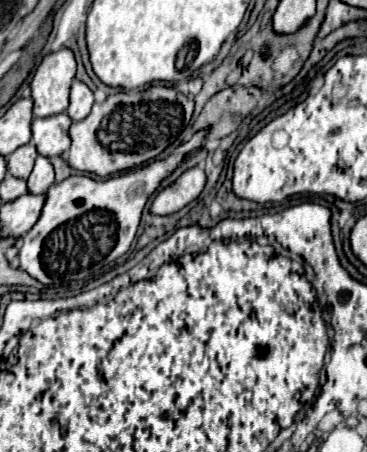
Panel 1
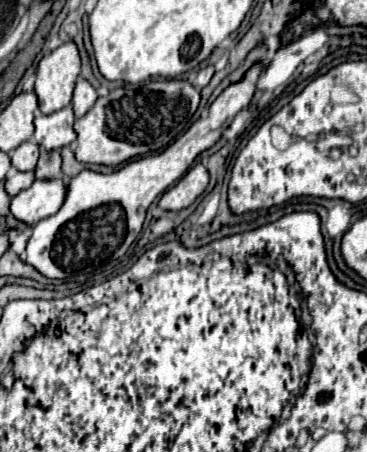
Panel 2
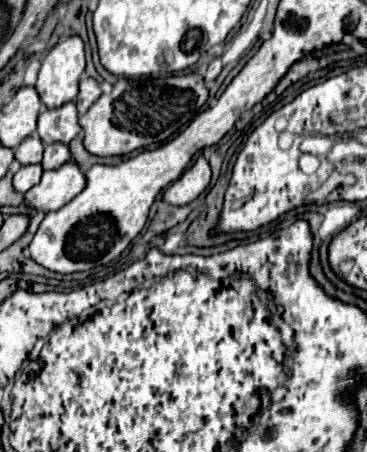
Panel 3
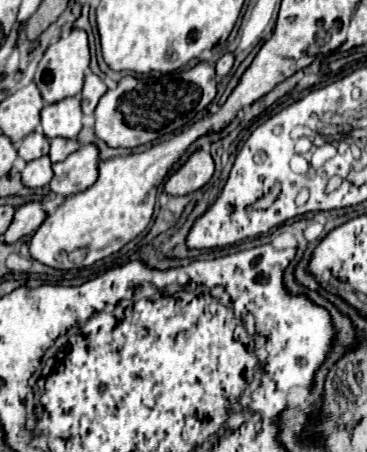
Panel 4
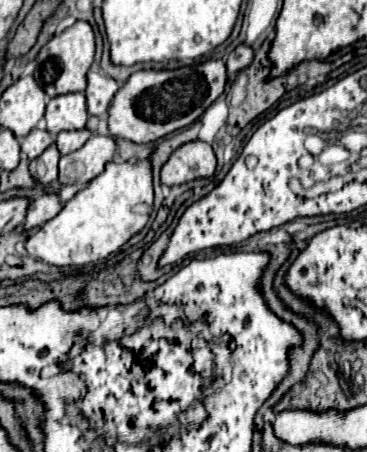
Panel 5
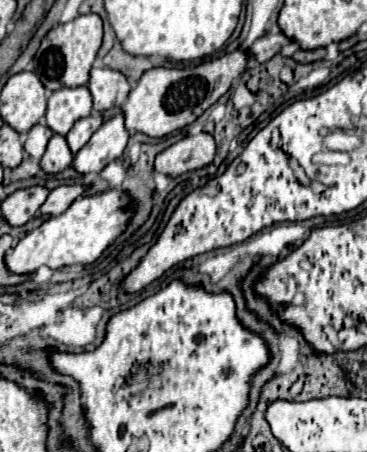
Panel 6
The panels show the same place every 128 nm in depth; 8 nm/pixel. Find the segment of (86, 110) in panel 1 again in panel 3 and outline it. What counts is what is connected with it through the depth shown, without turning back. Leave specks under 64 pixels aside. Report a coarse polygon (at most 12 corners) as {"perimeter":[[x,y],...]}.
{"perimeter":[[82,76],[76,98],[82,116],[100,98],[100,84]]}

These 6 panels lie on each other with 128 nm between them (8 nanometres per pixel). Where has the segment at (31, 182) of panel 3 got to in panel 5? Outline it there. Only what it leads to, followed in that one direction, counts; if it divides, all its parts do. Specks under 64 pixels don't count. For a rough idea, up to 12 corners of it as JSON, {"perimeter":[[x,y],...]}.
{"perimeter":[[56,144],[30,162],[32,176],[42,184],[58,178]]}

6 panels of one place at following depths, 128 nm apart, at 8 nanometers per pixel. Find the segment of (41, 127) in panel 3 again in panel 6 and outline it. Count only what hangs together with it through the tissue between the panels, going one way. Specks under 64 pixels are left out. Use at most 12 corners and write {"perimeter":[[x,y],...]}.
{"perimeter":[[86,86],[60,88],[48,98],[46,122],[66,136],[92,112]]}

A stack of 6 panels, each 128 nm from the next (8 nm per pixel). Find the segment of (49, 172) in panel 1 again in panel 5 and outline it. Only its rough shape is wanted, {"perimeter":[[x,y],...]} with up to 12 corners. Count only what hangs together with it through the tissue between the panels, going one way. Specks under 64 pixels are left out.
{"perimeter":[[88,128],[60,132],[56,138],[60,154],[82,148],[92,132]]}

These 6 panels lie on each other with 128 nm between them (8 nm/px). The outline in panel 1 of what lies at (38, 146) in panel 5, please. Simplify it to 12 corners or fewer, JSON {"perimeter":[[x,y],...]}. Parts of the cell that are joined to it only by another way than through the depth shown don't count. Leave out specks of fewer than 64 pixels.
{"perimeter":[[32,142],[8,156],[8,172],[28,178],[34,168],[36,146]]}

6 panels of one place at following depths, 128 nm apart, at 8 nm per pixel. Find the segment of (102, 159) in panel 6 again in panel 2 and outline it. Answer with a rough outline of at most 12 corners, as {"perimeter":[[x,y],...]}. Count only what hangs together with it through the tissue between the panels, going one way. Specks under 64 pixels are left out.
{"perimeter":[[64,178],[34,180],[10,212],[32,226],[56,214],[68,194]]}

